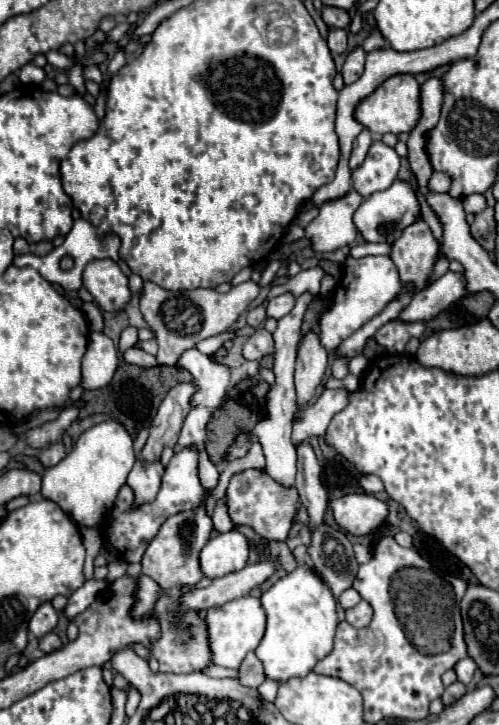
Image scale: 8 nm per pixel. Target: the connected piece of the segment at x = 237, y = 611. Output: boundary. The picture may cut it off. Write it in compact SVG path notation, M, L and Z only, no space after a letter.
M243 596L243 598L231 600L229 604L207 610L205 622L207 622L211 660L213 664L219 664L225 668L237 668L237 664L241 664L245 654L257 648L265 632L265 612L261 608L259 598L253 598L253 596Z

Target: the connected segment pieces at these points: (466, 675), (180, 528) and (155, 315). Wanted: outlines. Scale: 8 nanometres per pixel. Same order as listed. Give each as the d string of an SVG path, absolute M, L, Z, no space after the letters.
M469 656L463 658L463 660L459 660L459 662L455 664L457 678L459 678L459 682L463 682L463 684L469 684L469 682L473 680L475 670L477 670L477 664L475 664L475 660L469 658Z
M199 506L191 512L181 512L181 514L169 516L165 520L165 524L161 526L159 534L149 544L141 564L143 564L143 574L151 576L165 590L165 594L157 600L157 604L153 608L155 612L161 612L161 616L165 616L165 612L169 612L169 604L177 604L179 588L183 584L195 584L203 578L201 570L199 570L199 552L207 544L211 532L213 532L211 518L205 514L205 508Z
M251 280L233 286L225 294L205 288L187 290L187 292L169 292L153 282L145 282L141 288L141 314L149 324L149 328L155 332L155 340L159 344L157 362L165 366L175 366L185 350L191 350L197 346L197 342L227 330L257 298L259 290L261 288Z

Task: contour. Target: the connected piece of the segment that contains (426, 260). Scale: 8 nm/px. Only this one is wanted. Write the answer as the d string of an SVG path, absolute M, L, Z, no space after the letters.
M417 218L403 234L391 242L389 258L399 270L401 286L407 290L413 284L413 290L423 290L429 284L435 262L439 256L439 242L433 238L425 220Z

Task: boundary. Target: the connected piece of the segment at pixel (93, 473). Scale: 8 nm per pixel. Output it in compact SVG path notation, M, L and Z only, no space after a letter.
M115 420L101 422L79 436L73 446L73 452L69 452L65 460L61 460L61 464L45 470L41 494L43 498L59 504L77 526L101 528L133 464L133 440L125 432L125 428L121 428L121 424L117 424Z

